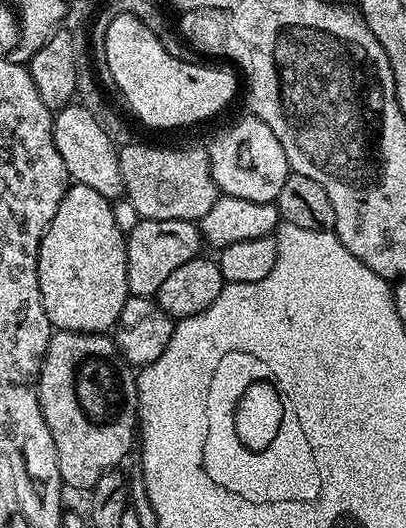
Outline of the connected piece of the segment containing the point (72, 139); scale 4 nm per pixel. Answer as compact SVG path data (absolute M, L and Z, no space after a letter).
M81 104L63 107L54 115L51 131L53 140L57 144L57 152L61 152L61 160L65 160L68 175L75 182L94 188L108 200L115 200L115 197L123 194L118 149L86 108Z

